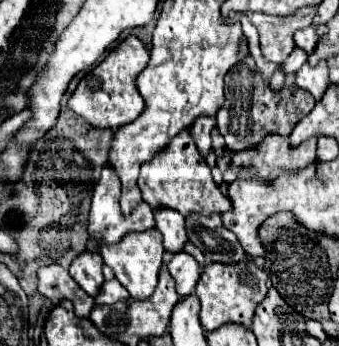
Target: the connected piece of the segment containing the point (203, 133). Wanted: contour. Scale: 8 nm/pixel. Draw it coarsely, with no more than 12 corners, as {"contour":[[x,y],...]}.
{"contour":[[198,117],[190,135],[204,159],[210,151],[214,119]]}

